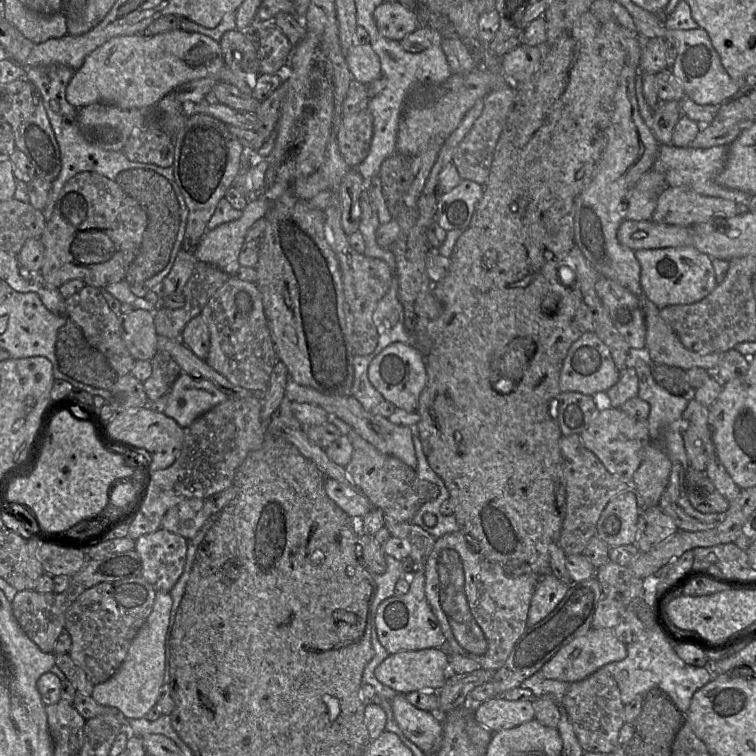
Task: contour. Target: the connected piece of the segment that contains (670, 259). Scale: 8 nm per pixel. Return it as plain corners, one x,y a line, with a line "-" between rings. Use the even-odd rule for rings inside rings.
692,246
636,250
634,255
641,268
642,291
659,309
670,305
699,302
709,295
718,284
712,258

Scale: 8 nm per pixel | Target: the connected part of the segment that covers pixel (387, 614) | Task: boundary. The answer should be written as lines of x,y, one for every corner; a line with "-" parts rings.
414,560
413,564
414,572
409,578
409,591
404,595
392,596
384,600
377,609
375,617
377,636
389,654
430,648
444,649
447,645
447,639
441,630
440,623
425,595
424,570
421,570

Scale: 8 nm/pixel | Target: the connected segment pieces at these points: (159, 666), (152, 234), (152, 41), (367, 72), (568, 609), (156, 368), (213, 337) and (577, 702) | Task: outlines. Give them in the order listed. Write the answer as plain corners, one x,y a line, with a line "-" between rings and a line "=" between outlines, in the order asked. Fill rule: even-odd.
156,592
153,609
132,640
127,655
118,670
105,682
94,686
91,697
100,705
117,709
126,720
145,718
152,708
156,708
160,689
164,684
164,677
169,661
169,634
172,612
172,597
169,593
=
128,169
120,172
115,182
144,208
148,225
139,252
129,266
124,281
129,285
143,284
157,275
169,263
180,224
180,207
172,185
164,176
153,170
=
173,30
154,36
117,36
85,58
82,66
74,72
69,81
65,96
67,102
78,109
94,103
110,104
122,109
137,109
155,104
182,84
207,77
233,84
241,92
252,94
254,74
248,74
239,64
226,65
219,42
205,35
=
369,44
353,46
345,60
353,79
362,84
368,85
382,75
379,57
=
595,577
569,584
566,595
555,609
539,623
527,627
514,644
505,664
494,672
492,682
497,696
519,687
524,680
537,673
560,649
592,630
595,610
603,597
601,585
=
157,351
150,362
152,373
143,386
149,402
154,402
170,392
182,370
168,353
=
230,276
213,294
200,316
210,333
210,348
205,362
233,385
253,394
264,392
280,360
270,335
262,294
257,284
=
599,669
587,678
571,683
563,699
563,706
585,752
613,754
625,723
625,705
621,701
618,684
608,671

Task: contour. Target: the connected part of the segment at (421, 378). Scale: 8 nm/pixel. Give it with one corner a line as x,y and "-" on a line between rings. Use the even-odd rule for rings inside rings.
394,343
370,363
368,378
385,401
392,403
397,409
415,412
420,395
427,384
425,358
416,347

